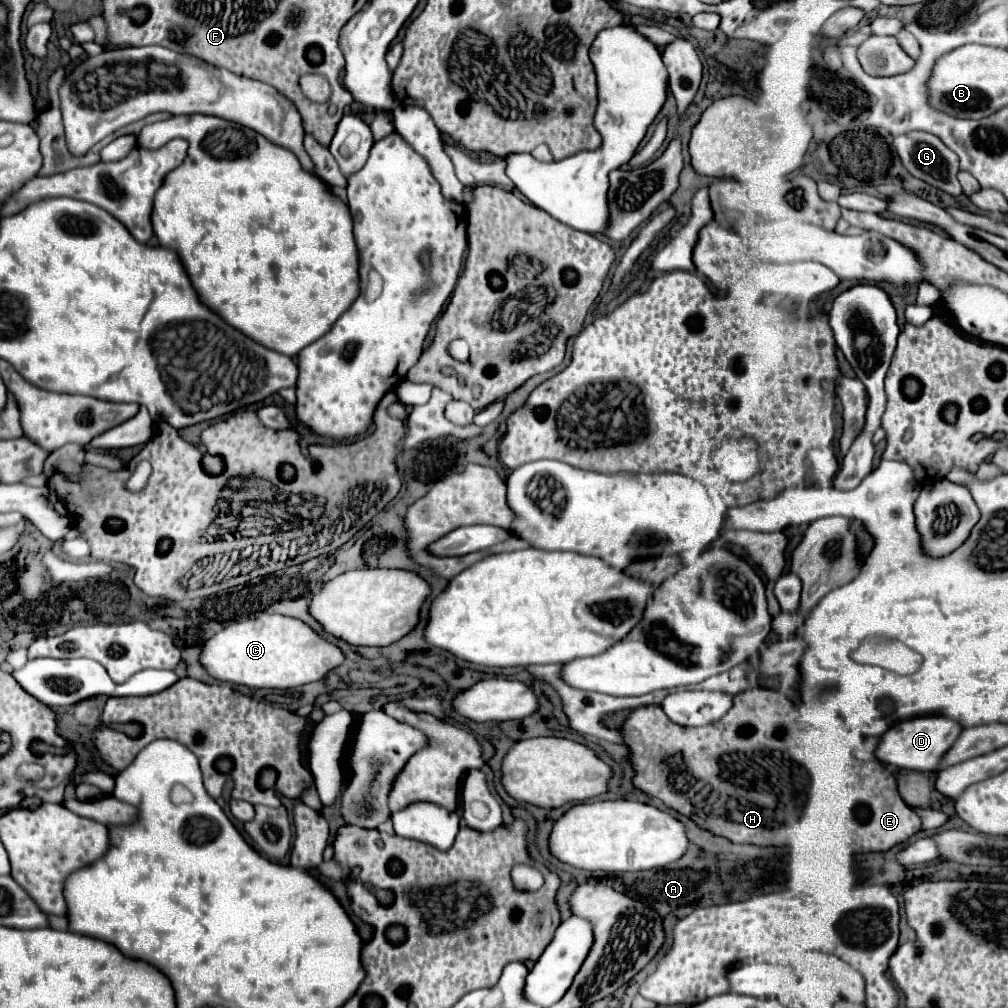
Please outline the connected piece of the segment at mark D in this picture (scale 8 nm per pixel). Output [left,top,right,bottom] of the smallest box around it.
[875,715,961,771]

